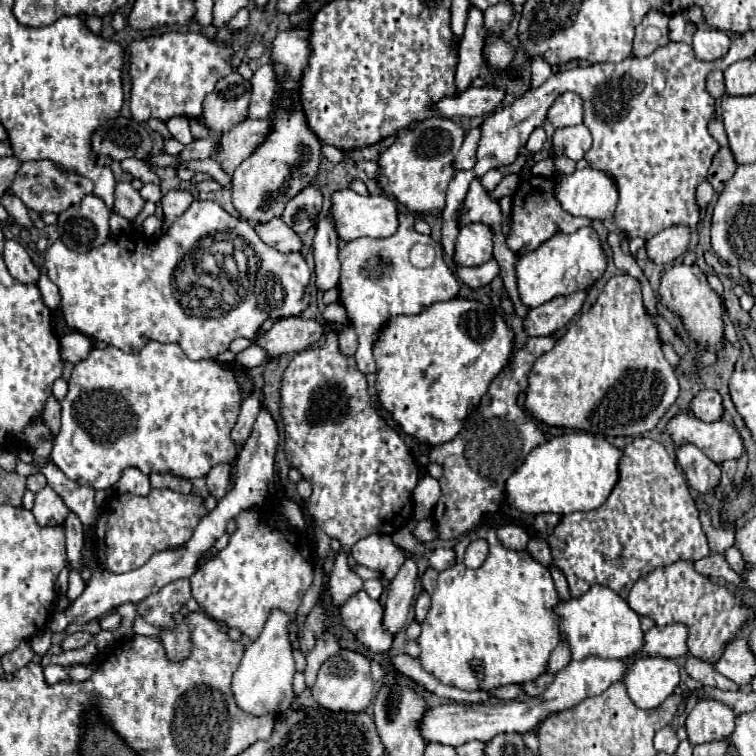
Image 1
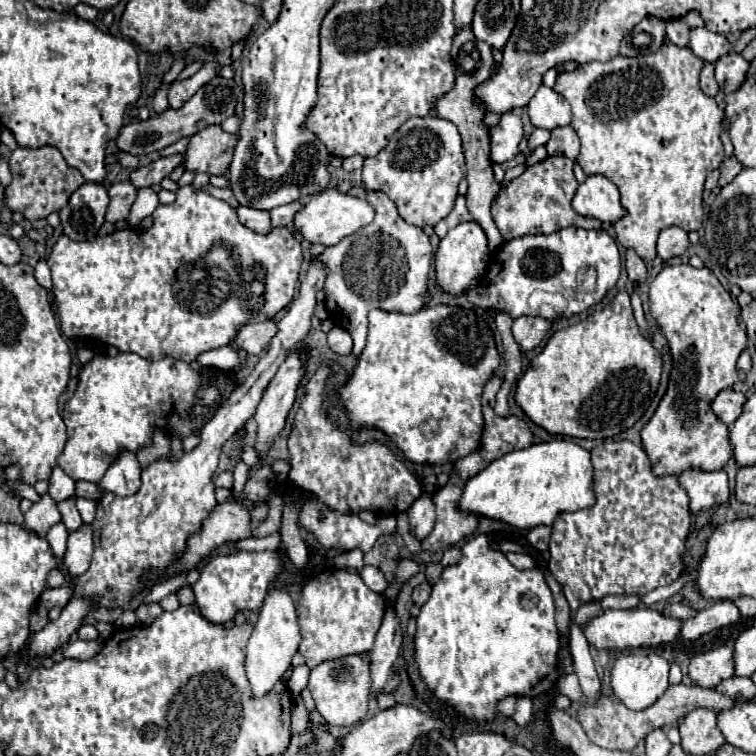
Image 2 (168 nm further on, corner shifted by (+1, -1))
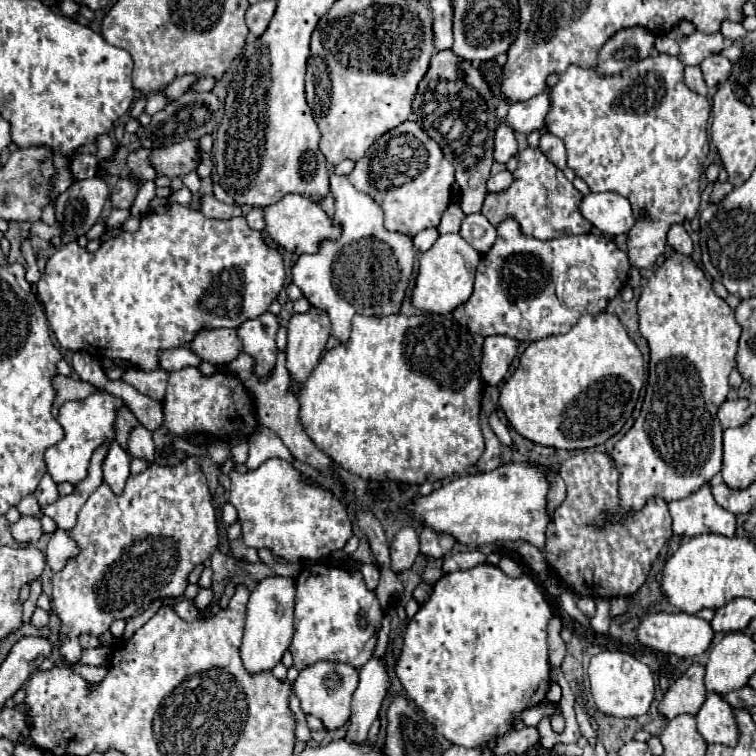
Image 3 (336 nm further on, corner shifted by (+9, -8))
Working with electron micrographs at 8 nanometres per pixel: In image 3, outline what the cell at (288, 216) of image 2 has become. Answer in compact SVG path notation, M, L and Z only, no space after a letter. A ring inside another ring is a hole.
M257 207L247 209L245 219L247 219L247 223L249 223L251 229L255 229L255 231L263 231L263 229L265 229L265 221L263 221L263 213L261 213L261 209L257 209Z

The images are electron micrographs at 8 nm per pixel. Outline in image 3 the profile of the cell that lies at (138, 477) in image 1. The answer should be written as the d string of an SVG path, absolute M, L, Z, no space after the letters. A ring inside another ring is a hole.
M113 441L109 447L109 453L103 461L103 481L115 493L121 493L125 487L125 481L129 477L129 463L131 463L131 459L125 453L125 449L117 441Z

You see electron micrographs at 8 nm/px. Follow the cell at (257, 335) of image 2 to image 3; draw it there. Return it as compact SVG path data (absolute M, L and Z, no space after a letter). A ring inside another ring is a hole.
M199 329L189 349L213 365L223 365L241 353L241 341L235 329Z

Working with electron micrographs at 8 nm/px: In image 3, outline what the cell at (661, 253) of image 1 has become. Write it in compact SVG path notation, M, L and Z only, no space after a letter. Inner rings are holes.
M675 223L669 227L667 231L667 243L677 251L677 253L683 253L683 255L691 255L693 253L693 239L691 235L685 231L683 225Z

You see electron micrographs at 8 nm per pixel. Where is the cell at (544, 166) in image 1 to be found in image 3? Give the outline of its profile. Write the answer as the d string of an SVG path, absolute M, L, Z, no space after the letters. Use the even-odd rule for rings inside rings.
M543 133L541 135L541 141L539 141L539 149L547 155L547 159L551 163L555 163L559 169L565 169L567 167L567 151L565 151L565 143L555 137L553 133Z

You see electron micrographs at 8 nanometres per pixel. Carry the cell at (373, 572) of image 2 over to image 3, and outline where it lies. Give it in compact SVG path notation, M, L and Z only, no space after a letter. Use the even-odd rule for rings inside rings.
M367 563L367 565L361 565L361 573L363 573L363 577L365 577L367 589L375 591L375 587L377 587L377 583L379 583L379 575L381 575L381 573L379 573L379 567Z

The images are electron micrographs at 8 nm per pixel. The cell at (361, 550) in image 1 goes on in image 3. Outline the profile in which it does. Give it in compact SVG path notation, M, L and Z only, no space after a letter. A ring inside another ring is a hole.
M227 459L221 471L231 479L231 497L229 503L237 509L239 513L239 523L241 523L241 535L251 549L271 549L275 557L281 557L285 561L297 561L297 559L311 559L319 561L321 555L327 555L331 551L343 549L347 539L351 537L351 519L347 515L345 505L337 495L333 495L329 489L307 483L291 463L283 459L269 459L265 461L259 469L247 471L247 473L237 473L233 463Z

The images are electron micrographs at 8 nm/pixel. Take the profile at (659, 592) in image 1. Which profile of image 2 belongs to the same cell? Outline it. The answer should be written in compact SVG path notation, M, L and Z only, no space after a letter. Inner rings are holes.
M607 596L607 598L601 600L603 608L625 608L625 610L631 610L631 608L637 608L639 604L641 604L639 596Z

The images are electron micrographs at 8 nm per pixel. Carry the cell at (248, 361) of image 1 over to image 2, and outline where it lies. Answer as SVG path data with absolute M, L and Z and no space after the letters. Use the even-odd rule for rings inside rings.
M231 346L203 352L203 354L199 354L197 360L201 366L215 366L221 370L233 370L239 366L239 354Z

